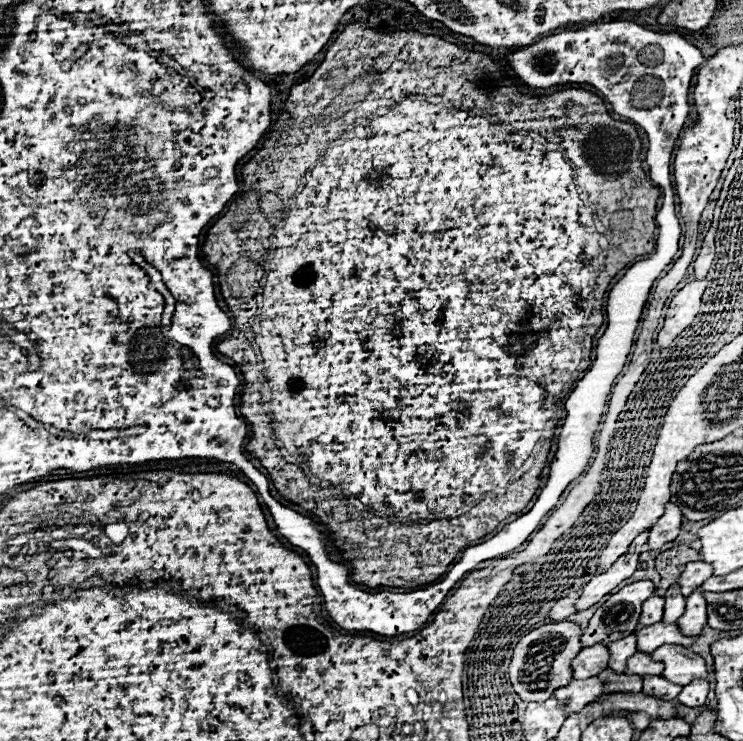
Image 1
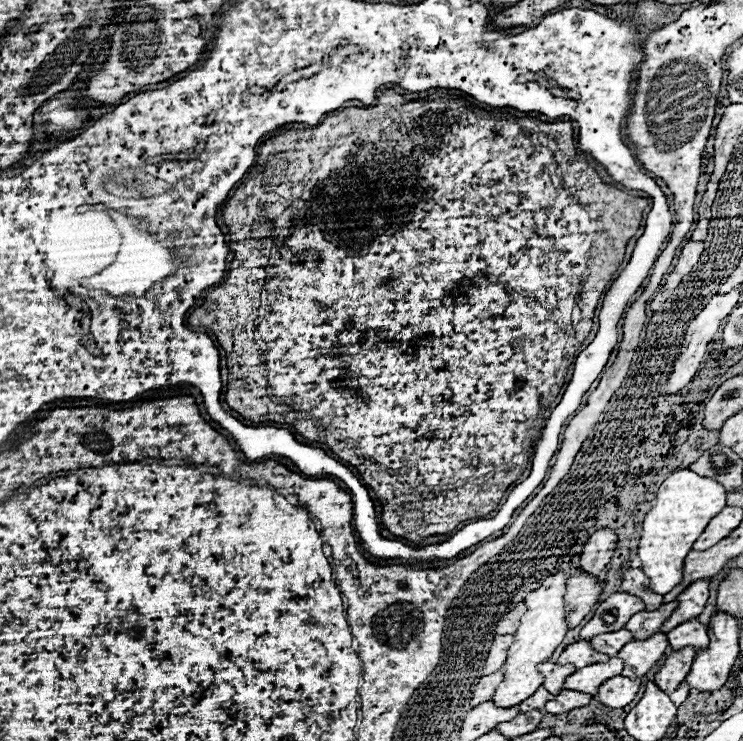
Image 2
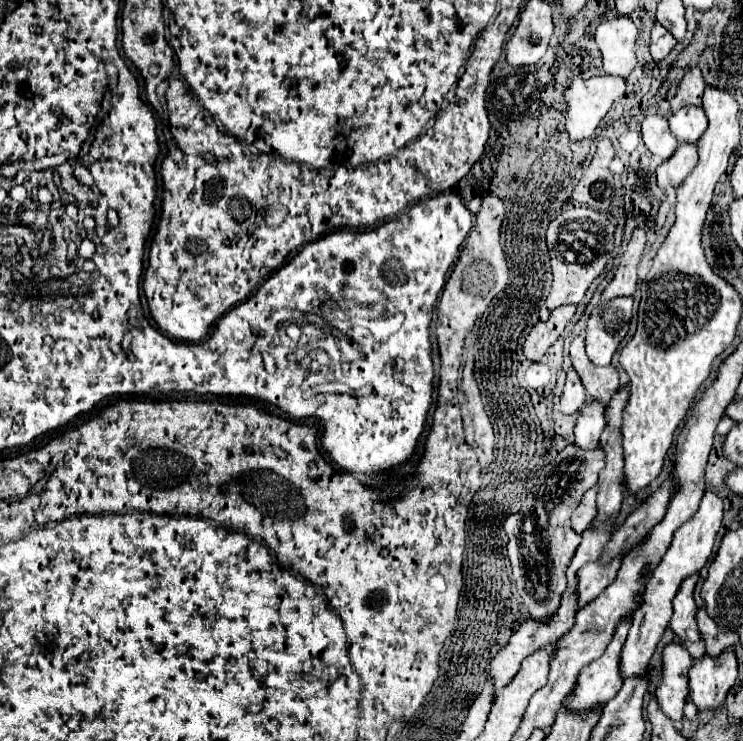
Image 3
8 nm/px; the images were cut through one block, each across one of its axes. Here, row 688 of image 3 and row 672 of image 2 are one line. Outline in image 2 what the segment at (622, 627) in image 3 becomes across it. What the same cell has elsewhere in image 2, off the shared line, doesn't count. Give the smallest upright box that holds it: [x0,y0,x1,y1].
[562,658,622,694]

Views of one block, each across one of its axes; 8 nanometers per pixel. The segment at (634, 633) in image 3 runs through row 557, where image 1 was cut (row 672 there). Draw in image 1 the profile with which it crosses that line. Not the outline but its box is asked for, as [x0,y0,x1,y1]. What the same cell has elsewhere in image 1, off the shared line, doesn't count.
[652,646,708,686]

